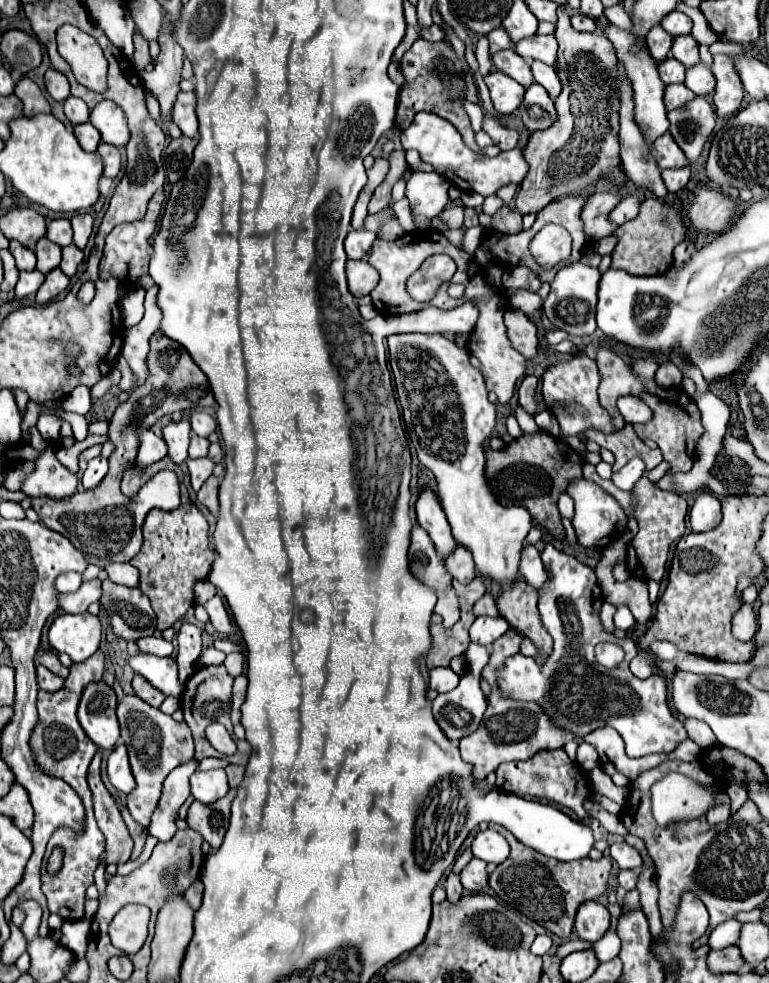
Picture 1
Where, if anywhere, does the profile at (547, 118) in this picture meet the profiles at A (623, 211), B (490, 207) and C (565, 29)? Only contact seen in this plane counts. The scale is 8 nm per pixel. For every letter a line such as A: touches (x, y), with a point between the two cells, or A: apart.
A: apart
B: apart
C: touches (553, 121)

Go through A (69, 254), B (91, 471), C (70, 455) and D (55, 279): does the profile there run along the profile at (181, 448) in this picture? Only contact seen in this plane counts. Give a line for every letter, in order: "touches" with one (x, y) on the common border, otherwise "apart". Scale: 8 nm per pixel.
A: apart
B: apart
C: apart
D: apart

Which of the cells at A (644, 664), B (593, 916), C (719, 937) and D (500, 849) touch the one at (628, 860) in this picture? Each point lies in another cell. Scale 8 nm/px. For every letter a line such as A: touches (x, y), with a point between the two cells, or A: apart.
A: apart
B: apart
C: apart
D: apart

